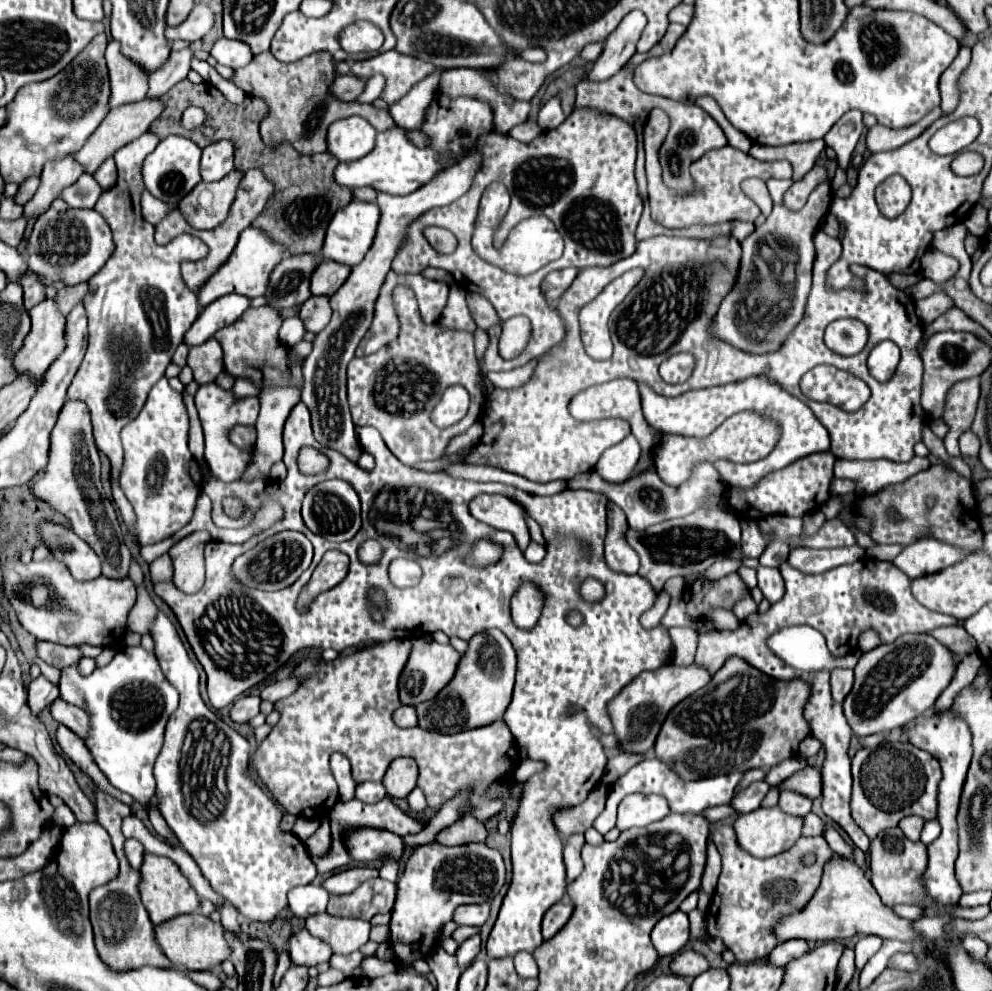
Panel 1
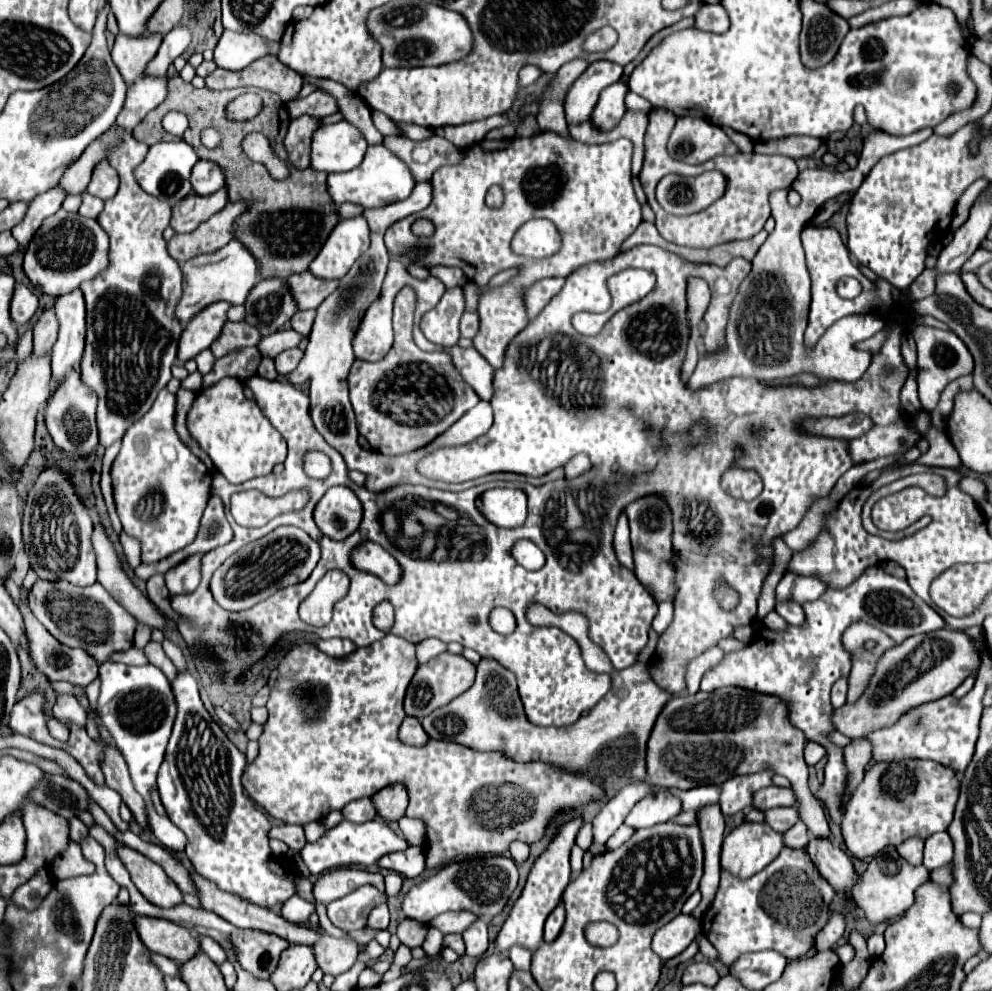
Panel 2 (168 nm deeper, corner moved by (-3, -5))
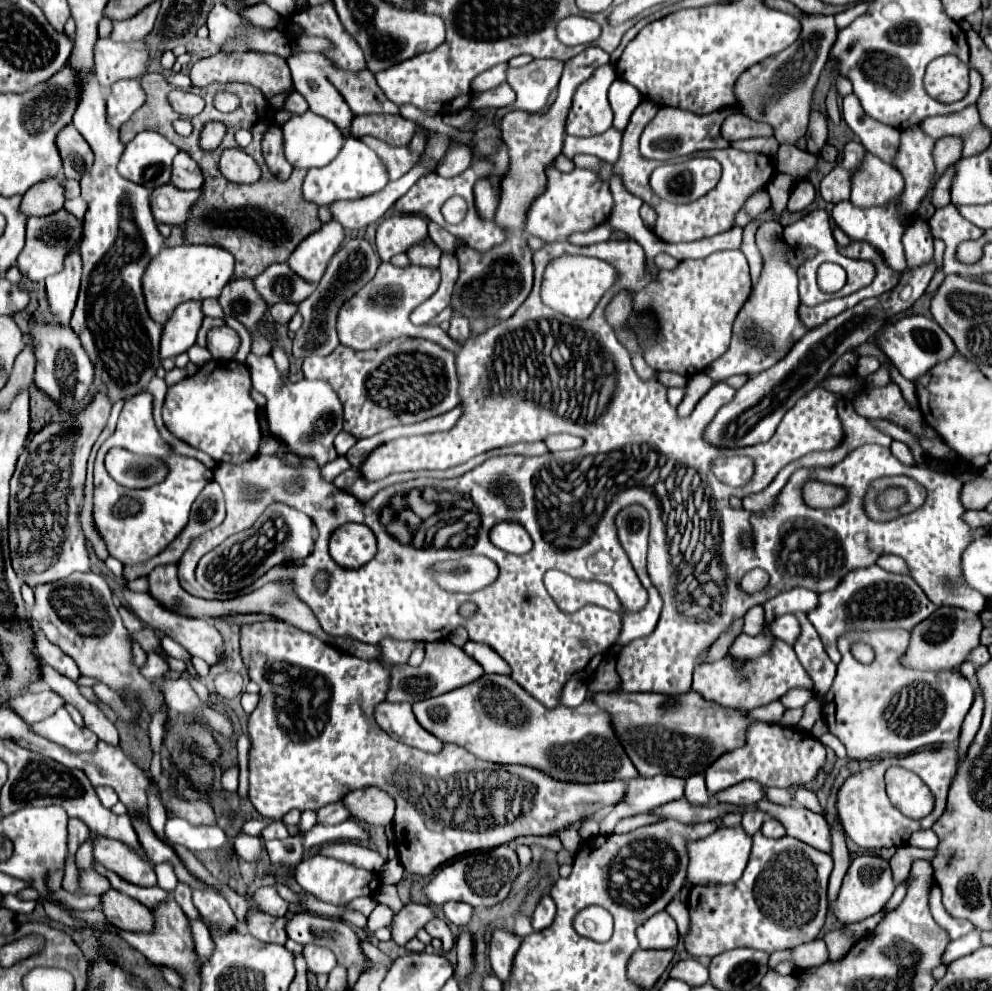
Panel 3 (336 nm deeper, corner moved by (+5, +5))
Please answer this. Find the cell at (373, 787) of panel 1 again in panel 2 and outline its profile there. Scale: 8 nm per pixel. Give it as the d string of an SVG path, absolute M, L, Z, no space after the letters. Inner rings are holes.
M360 799L360 801L352 801L342 809L342 817L346 821L352 823L364 823L364 821L372 821L376 817L376 811L372 809L372 801L370 799Z

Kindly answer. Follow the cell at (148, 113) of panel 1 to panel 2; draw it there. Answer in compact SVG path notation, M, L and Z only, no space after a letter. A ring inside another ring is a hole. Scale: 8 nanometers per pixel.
M94 141L80 155L80 159L66 169L58 187L64 189L66 195L84 193L84 189L88 187L88 181L90 181L90 175L92 175L92 169L94 169L96 161L102 161L102 159L106 159L106 149L104 149L104 145L100 145L100 141Z

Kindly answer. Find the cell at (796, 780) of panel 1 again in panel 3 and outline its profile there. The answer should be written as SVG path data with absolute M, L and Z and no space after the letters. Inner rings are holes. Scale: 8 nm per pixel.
M744 781L734 787L728 787L726 791L716 793L716 799L720 803L730 803L730 805L738 805L738 807L756 805L764 797L766 797L766 787L760 787L760 783L756 783L756 781Z

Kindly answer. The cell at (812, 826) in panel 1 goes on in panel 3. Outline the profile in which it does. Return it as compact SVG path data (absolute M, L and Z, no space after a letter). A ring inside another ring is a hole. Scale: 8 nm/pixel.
M768 817L766 821L764 821L764 825L762 825L762 835L764 837L784 837L786 835L786 831L784 831L784 827L782 827L782 823L778 823L778 819L774 819L774 817Z

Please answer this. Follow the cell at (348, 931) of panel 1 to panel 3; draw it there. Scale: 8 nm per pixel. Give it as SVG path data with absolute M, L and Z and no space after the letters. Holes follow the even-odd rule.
M306 945L304 947L304 959L308 963L308 969L312 973L330 973L336 967L336 955L328 951L328 947L316 947L316 945Z

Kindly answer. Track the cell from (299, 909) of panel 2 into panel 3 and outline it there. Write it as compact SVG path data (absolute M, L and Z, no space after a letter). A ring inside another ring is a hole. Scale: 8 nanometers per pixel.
M260 887L254 895L252 895L260 907L260 911L270 913L274 917L284 917L288 913L288 901L280 897L280 893L276 891L276 887Z

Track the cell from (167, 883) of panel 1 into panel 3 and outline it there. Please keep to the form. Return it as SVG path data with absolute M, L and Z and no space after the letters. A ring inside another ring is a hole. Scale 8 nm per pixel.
M98 837L94 841L94 859L104 867L108 867L110 871L118 873L128 883L144 885L144 887L158 885L152 863L146 861L140 853L132 851L132 847L116 839Z

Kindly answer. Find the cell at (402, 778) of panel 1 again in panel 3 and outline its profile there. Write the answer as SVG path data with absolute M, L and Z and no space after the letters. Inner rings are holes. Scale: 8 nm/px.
M364 787L350 791L344 797L344 803L348 805L352 817L366 821L370 825L388 825L394 819L394 799L380 791L378 787Z

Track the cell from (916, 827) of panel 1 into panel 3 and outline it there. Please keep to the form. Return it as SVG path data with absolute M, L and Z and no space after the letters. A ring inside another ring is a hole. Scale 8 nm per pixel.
M912 845L898 847L896 853L890 859L890 867L892 867L892 873L894 873L896 883L902 883L904 881L904 877L910 873L910 867L912 867L912 863L916 859L930 861L932 857L934 857L934 851L930 851L930 849L918 849L918 847L912 847Z

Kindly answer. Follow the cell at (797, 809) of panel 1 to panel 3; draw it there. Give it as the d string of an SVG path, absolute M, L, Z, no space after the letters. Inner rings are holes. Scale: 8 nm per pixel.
M748 807L746 811L744 811L744 817L742 817L742 827L744 827L744 831L748 833L748 835L754 835L760 827L762 827L762 823L764 823L764 811L760 811L758 807Z

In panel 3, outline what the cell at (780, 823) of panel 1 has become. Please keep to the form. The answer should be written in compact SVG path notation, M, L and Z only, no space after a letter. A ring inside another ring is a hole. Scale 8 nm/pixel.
M718 827L712 835L706 839L688 843L688 855L690 855L690 865L688 865L688 881L692 885L708 885L708 883L734 883L742 877L742 871L748 863L752 851L752 835L746 835L742 827Z

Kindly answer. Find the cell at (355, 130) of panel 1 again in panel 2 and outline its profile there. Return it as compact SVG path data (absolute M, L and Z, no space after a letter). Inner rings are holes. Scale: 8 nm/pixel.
M346 121L318 127L310 145L310 167L324 173L342 173L358 167L368 147L360 131Z

